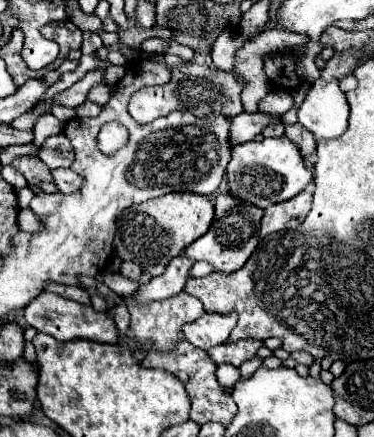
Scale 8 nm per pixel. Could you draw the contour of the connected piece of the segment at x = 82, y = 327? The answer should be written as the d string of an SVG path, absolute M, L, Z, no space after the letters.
M44 291L32 303L26 305L24 319L36 331L48 333L54 339L64 341L64 343L74 341L74 339L88 339L88 341L100 341L100 343L116 343L118 341L118 329L108 313L96 313L88 305L80 305L66 297L44 293Z

